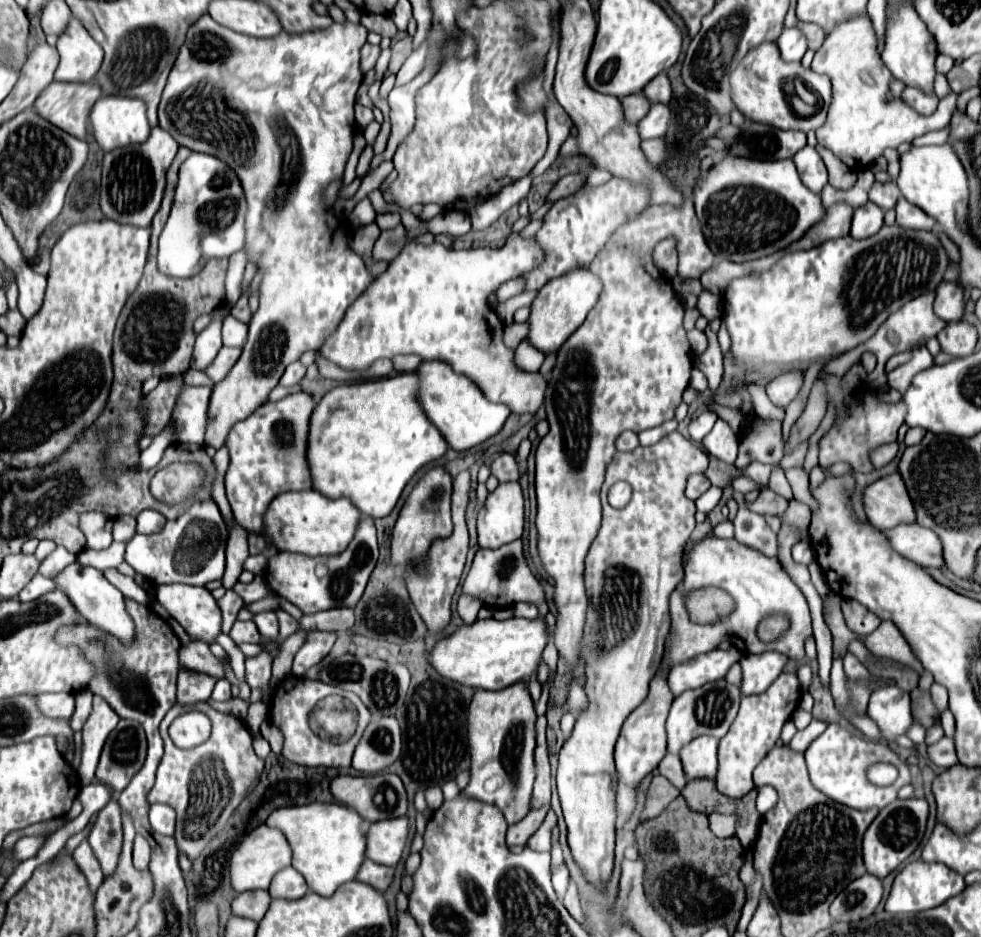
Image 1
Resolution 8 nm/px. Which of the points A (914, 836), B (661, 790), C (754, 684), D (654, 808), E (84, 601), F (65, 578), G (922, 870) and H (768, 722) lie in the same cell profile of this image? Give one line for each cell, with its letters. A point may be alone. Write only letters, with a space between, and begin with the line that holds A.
A
B D
C
E F
G
H

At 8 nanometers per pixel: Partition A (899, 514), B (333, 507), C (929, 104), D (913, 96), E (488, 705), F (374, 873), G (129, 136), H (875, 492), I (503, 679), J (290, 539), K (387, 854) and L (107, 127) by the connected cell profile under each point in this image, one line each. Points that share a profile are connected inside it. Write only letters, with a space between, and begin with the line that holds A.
A H
B J
C D
E
F
G L
I
K

